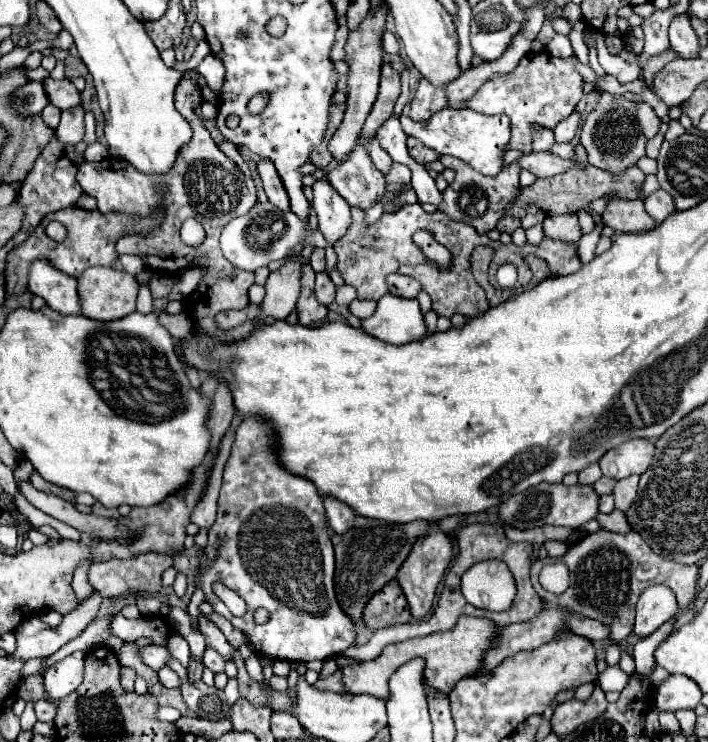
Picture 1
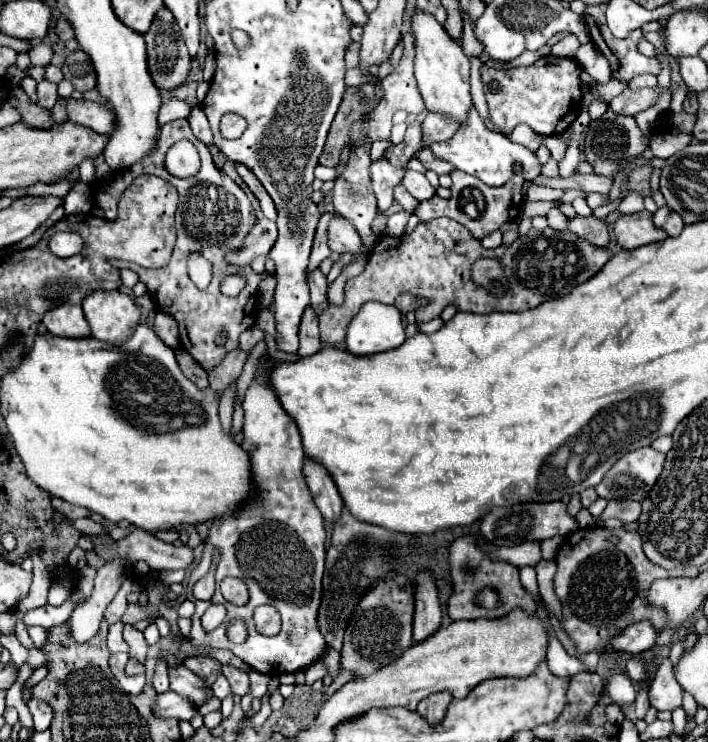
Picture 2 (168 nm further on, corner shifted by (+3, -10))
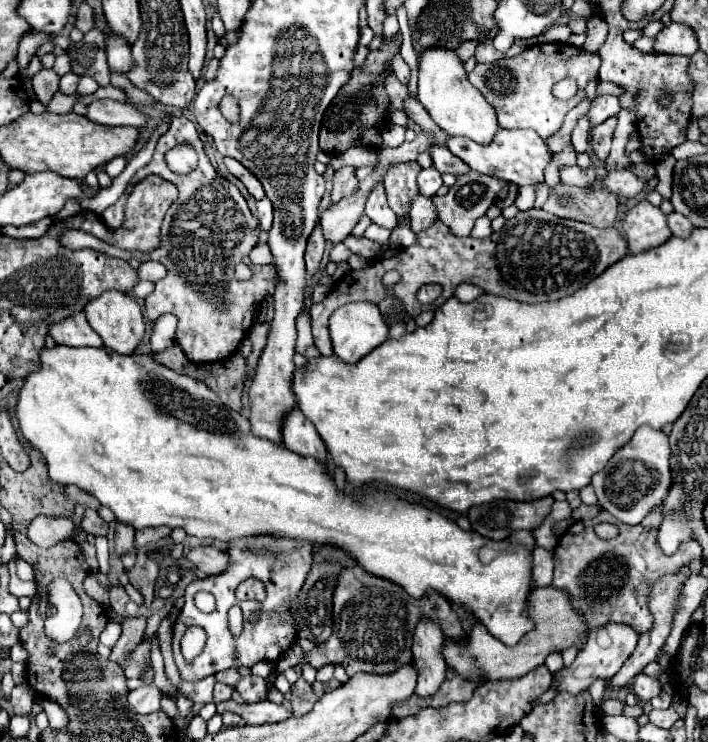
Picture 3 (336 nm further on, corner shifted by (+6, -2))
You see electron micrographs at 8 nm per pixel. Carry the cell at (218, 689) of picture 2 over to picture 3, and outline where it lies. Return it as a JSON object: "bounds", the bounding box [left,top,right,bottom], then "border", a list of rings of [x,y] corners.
{"bounds":[214,682,232,704],"border":[[[216,682],[216,686],[214,686],[214,704],[220,704],[220,702],[230,700],[230,696],[232,696],[232,688],[226,686],[226,684]]]}

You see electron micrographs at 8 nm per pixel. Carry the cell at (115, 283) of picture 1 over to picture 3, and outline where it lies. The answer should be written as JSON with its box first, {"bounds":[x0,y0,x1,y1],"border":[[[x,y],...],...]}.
{"bounds":[84,290,144,354],"border":[[[118,290],[104,292],[102,296],[90,300],[84,312],[92,330],[96,330],[98,336],[104,340],[104,346],[114,350],[116,354],[132,354],[144,338],[144,316],[140,306],[130,294],[122,294]]]}

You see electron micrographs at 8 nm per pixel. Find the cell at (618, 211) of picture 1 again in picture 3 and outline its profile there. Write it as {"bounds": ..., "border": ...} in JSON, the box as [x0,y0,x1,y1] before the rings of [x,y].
{"bounds":[622,200,672,254],"border":[[[640,200],[626,214],[622,230],[632,254],[652,250],[672,238],[664,212],[658,206],[652,206],[648,200]]]}

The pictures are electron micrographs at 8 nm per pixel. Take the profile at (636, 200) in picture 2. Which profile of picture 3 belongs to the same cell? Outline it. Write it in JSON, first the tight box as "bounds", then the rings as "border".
{"bounds":[632,162,656,180],"border":[[[642,162],[642,164],[634,164],[632,166],[632,172],[638,176],[638,178],[644,178],[644,180],[650,180],[656,176],[656,170],[650,162]]]}

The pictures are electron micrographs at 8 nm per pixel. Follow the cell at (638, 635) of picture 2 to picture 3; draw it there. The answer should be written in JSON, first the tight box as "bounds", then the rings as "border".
{"bounds":[552,624,638,696],"border":[[[606,624],[602,628],[594,628],[588,636],[586,646],[578,652],[576,660],[570,666],[564,666],[562,670],[558,670],[554,674],[552,686],[556,688],[558,694],[568,692],[568,694],[576,696],[576,694],[588,690],[596,678],[610,680],[624,666],[624,662],[630,658],[630,654],[636,648],[636,642],[638,642],[638,634],[626,624]]]}

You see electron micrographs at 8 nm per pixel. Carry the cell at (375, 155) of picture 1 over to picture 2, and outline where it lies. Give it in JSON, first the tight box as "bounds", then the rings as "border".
{"bounds":[393,184,419,212],"border":[[[401,184],[393,188],[393,198],[403,206],[403,210],[409,210],[409,212],[413,212],[417,208],[417,204],[419,204],[419,200],[415,200]]]}

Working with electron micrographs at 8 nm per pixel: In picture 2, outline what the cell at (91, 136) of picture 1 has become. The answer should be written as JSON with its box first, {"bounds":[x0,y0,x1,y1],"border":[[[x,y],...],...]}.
{"bounds":[79,159,95,185],"border":[[[85,159],[79,166],[80,180],[88,185],[92,184],[95,180],[95,166],[91,159]]]}

